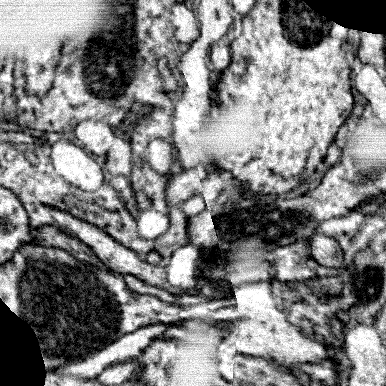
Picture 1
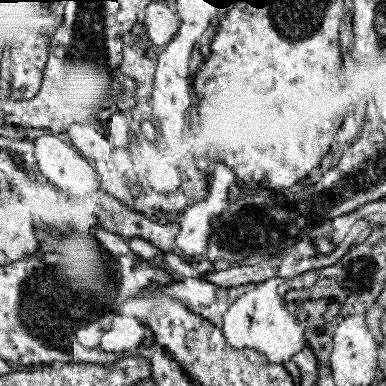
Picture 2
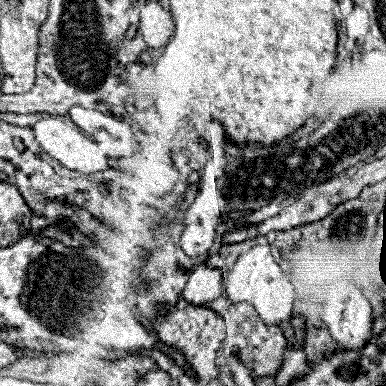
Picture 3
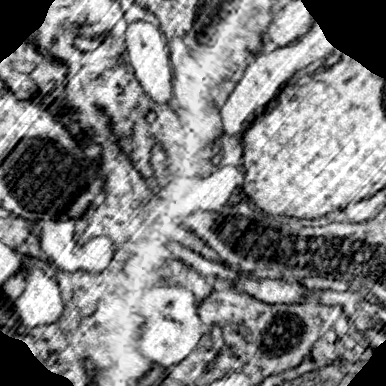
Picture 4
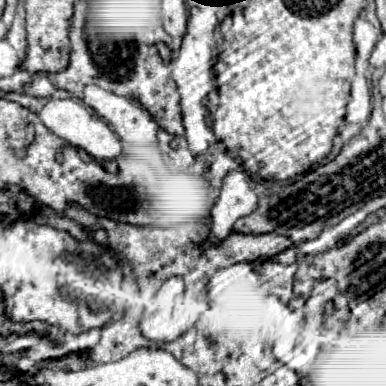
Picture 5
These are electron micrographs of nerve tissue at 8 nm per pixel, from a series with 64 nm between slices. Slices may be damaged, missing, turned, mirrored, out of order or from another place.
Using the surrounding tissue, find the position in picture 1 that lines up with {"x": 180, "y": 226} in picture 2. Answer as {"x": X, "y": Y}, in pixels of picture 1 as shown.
{"x": 173, "y": 267}

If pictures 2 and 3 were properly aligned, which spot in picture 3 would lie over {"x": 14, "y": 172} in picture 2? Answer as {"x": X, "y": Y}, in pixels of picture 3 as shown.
{"x": 21, "y": 153}

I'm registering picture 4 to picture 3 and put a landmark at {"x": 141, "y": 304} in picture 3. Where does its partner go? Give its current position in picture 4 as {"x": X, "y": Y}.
{"x": 85, "y": 237}

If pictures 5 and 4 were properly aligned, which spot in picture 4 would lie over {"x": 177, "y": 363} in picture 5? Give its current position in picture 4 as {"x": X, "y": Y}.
{"x": 58, "y": 290}

